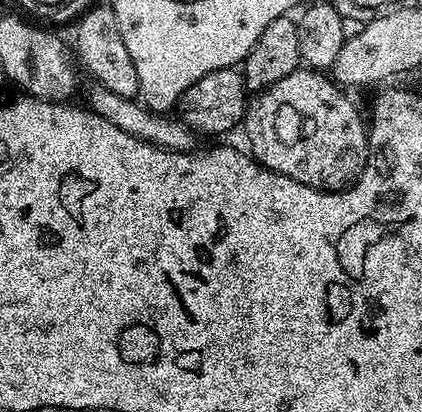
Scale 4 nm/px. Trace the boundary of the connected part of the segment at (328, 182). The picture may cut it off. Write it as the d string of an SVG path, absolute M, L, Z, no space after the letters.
M307 67L296 69L286 75L286 79L278 79L278 83L259 90L249 100L242 122L251 156L263 168L273 169L276 173L292 177L298 183L315 189L339 191L351 185L360 176L364 162L368 160L369 130L365 118L364 121L360 118L355 103L344 93L347 92L331 76Z

